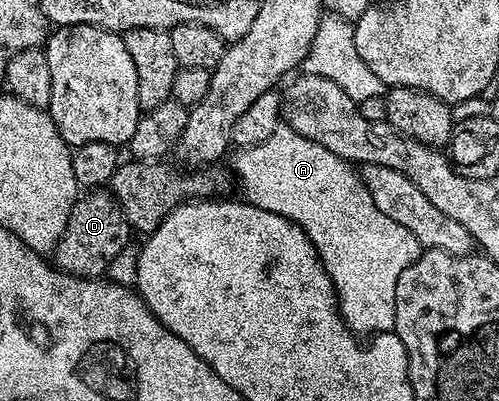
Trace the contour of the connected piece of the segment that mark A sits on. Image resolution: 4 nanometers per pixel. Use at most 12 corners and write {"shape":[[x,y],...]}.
{"shape":[[286,125],[242,198],[306,233],[352,332],[394,332],[421,248],[358,170]]}

